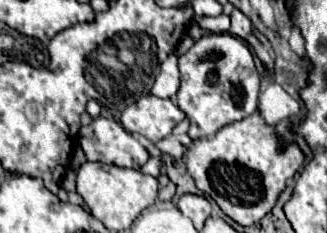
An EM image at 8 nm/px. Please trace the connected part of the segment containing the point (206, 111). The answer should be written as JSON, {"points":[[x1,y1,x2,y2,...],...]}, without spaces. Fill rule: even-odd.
{"points":[[209,34,199,38,181,58,181,88,177,92,179,108,189,116,189,138,213,136,219,128,243,120,257,110,259,74,247,44,231,34]]}

